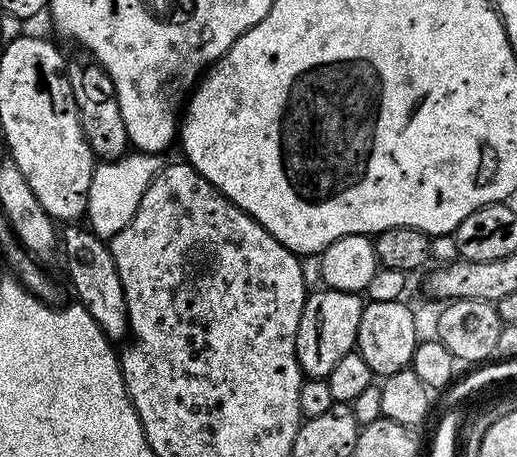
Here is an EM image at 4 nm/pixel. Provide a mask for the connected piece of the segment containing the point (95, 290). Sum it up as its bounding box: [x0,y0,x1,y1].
[62,224,129,343]

